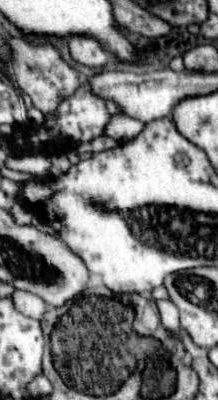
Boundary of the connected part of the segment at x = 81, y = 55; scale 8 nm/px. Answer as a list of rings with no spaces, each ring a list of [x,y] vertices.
[[[71,36],[69,38],[69,52],[71,58],[89,68],[105,68],[109,62],[109,54],[99,46],[99,42],[91,38]]]

